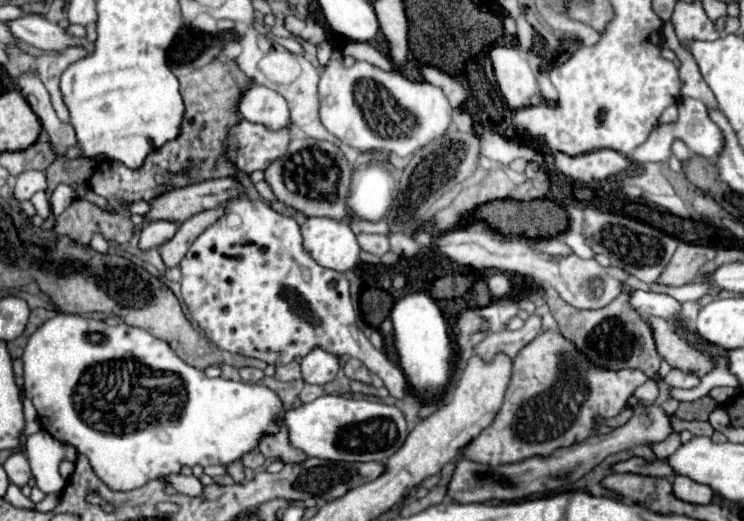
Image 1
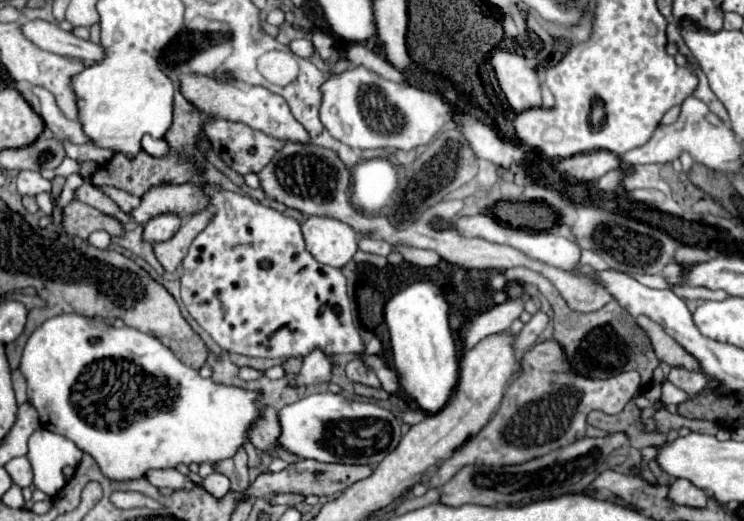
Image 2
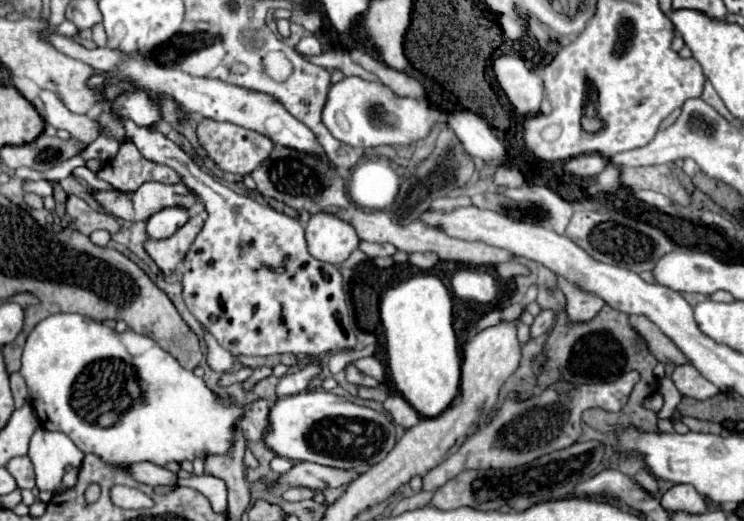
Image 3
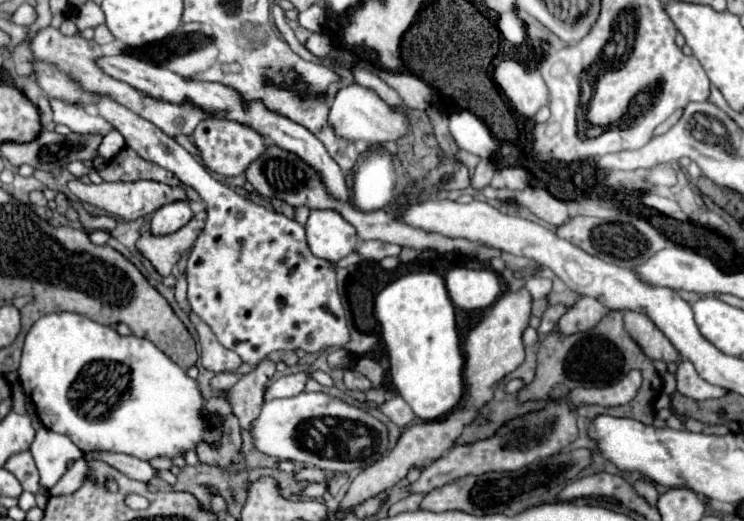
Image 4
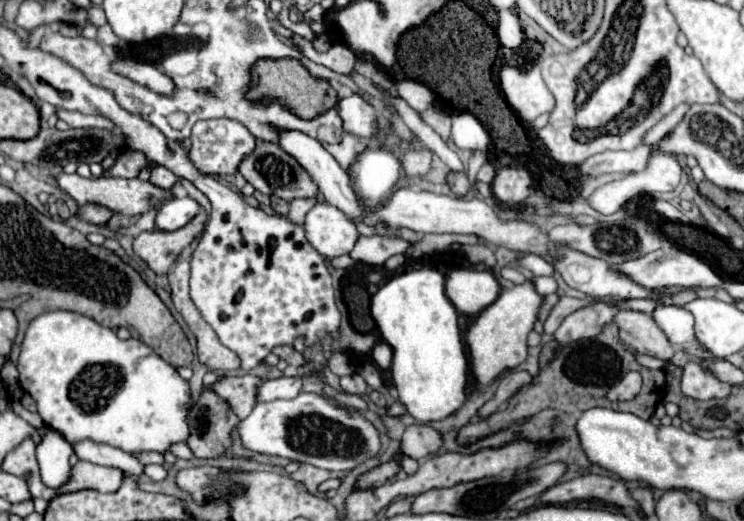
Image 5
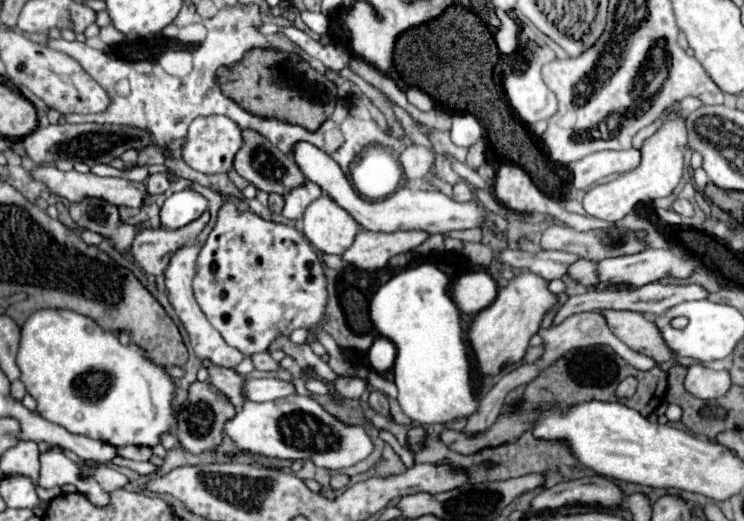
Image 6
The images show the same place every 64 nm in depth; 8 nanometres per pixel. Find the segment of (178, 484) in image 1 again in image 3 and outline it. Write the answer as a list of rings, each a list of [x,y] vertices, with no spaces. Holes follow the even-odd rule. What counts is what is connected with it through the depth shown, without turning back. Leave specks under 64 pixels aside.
[[[140,462],[140,464],[128,464],[124,470],[138,482],[148,486],[170,486],[176,480],[174,472],[164,470],[162,466],[156,466],[152,462]]]

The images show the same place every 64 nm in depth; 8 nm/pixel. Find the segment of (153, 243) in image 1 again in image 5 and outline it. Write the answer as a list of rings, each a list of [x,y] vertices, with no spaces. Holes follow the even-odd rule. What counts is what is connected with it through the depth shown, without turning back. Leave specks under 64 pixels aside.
[[[174,196],[174,198],[166,200],[162,204],[162,208],[158,210],[156,228],[166,230],[166,232],[178,230],[178,228],[186,226],[198,212],[200,212],[200,204],[194,198],[190,198],[190,196],[180,196],[180,198]]]

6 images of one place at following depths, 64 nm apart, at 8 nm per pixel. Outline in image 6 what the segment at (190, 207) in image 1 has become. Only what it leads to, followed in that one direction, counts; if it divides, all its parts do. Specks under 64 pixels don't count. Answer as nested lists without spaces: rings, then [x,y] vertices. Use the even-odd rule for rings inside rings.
[[[40,164],[36,166],[34,170],[28,172],[30,178],[34,178],[36,182],[42,182],[44,186],[48,186],[48,190],[56,196],[62,196],[70,202],[76,202],[76,200],[82,200],[84,196],[96,196],[96,198],[102,198],[102,200],[108,200],[116,206],[132,206],[132,208],[138,208],[144,204],[146,200],[146,188],[140,184],[140,182],[132,182],[132,180],[124,180],[124,178],[110,178],[110,176],[96,176],[92,172],[86,172],[86,174],[80,174],[76,170],[68,170],[68,172],[62,172],[54,166],[46,166],[46,164]]]

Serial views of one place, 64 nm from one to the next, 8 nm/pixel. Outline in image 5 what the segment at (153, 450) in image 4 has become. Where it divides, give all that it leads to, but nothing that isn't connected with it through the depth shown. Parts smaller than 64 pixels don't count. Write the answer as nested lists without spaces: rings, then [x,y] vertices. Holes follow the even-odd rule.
[[[54,310],[54,312],[44,312],[40,316],[36,316],[28,328],[26,328],[26,334],[24,334],[24,340],[22,340],[22,346],[20,346],[20,356],[18,356],[18,372],[20,372],[20,384],[22,384],[22,390],[26,394],[30,394],[36,404],[38,404],[38,414],[42,418],[42,422],[58,432],[62,432],[68,440],[96,440],[96,442],[102,442],[102,444],[110,444],[110,446],[116,446],[124,452],[166,452],[170,444],[174,442],[186,442],[188,438],[188,424],[184,422],[184,414],[186,410],[190,408],[192,404],[192,398],[190,398],[190,388],[188,388],[188,382],[182,380],[176,372],[174,366],[170,366],[168,362],[160,360],[160,356],[156,356],[152,352],[152,348],[148,348],[146,344],[140,344],[140,340],[134,340],[134,338],[128,338],[128,340],[120,340],[116,336],[114,330],[110,328],[104,328],[100,324],[96,324],[92,318],[88,316],[82,316],[78,312],[66,312],[66,310]]]

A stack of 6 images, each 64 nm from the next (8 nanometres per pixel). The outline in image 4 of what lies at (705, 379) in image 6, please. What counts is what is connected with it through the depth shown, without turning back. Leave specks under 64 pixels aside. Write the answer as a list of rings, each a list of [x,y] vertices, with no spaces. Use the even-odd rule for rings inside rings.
[[[684,360],[678,368],[678,392],[688,396],[688,398],[694,398],[694,400],[722,398],[724,394],[728,394],[726,388],[714,386],[714,384],[706,382],[704,378],[700,378],[694,364],[688,362],[688,360]]]

